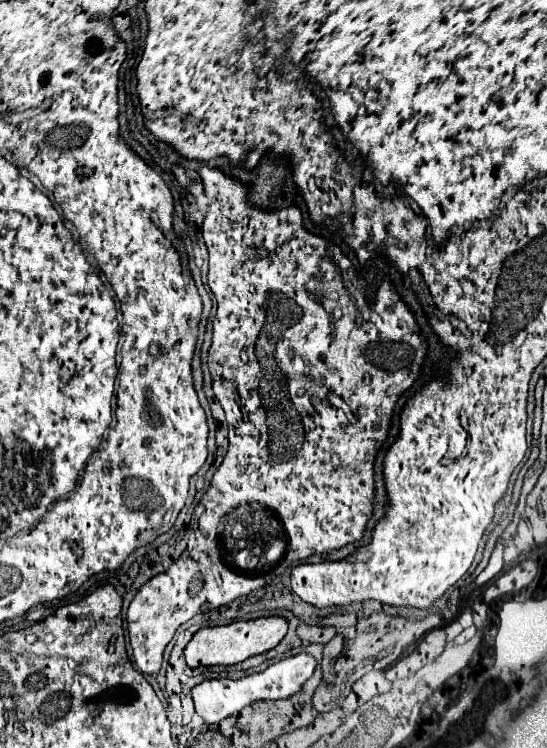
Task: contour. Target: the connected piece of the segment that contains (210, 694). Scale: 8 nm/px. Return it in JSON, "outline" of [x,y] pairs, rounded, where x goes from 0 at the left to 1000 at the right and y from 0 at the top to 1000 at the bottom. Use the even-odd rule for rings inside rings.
{"outline":[[[541,874],[534,880],[519,880],[497,890],[490,890],[483,898],[472,901],[457,901],[446,904],[439,909],[413,909],[413,906],[399,906],[399,909],[373,909],[369,914],[351,920],[351,933],[355,933],[355,944],[358,952],[373,960],[373,963],[388,963],[395,960],[395,968],[424,955],[435,955],[446,944],[468,939],[468,936],[516,936],[516,933],[530,933],[537,930],[552,914],[570,904],[578,893],[578,882],[567,874]]]}

